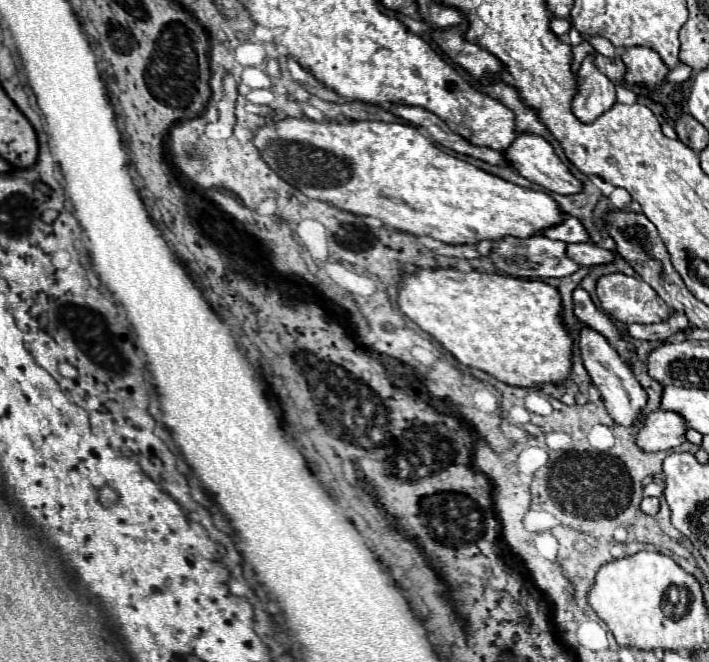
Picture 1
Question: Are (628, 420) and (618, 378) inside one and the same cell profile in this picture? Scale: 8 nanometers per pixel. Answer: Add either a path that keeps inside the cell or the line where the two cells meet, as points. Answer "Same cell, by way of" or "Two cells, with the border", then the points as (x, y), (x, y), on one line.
Same cell, by way of (619, 399)

